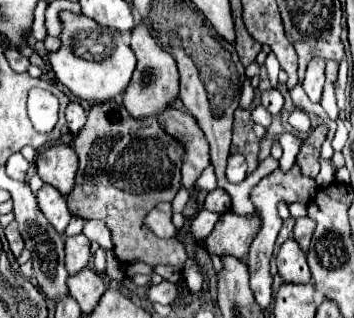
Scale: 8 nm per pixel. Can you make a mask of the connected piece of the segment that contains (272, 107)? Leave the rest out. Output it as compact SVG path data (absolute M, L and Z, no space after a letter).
M267 89L267 91L261 93L261 105L267 107L271 115L275 115L283 107L283 97L281 97L281 93L277 89Z

